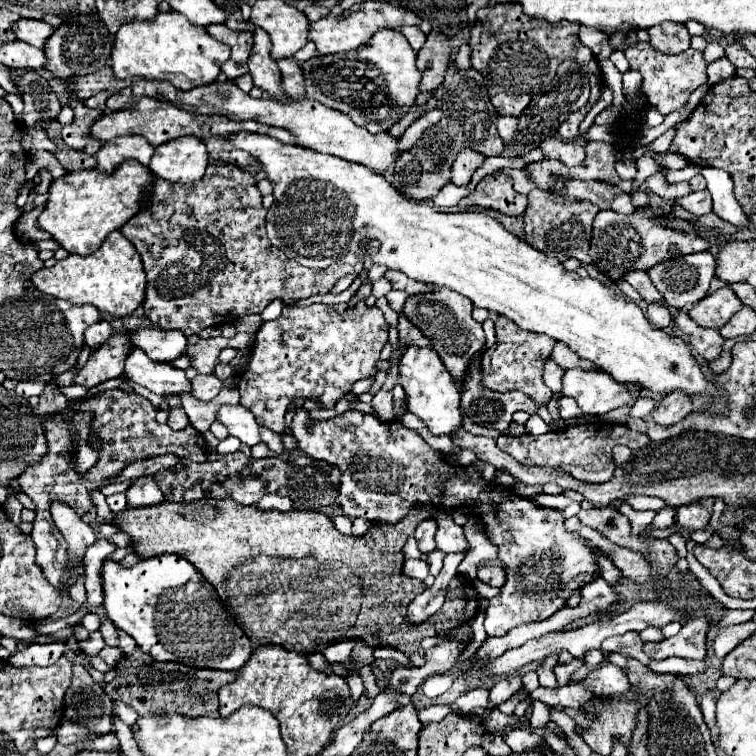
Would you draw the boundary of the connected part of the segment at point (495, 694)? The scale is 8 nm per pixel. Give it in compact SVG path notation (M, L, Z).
M512 676L512 678L502 678L492 686L490 692L490 700L492 704L500 704L504 700L508 700L512 696L512 692L522 688L522 678L520 676Z

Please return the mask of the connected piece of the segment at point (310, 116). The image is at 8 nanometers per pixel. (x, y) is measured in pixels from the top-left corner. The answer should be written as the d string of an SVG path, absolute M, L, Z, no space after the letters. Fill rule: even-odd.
M140 80L132 88L124 88L122 92L112 94L106 102L106 108L110 112L132 108L132 104L136 104L144 96L164 100L168 104L184 108L186 112L208 114L208 116L220 112L220 116L226 116L230 120L240 120L240 122L256 120L256 122L262 122L262 124L268 124L274 128L284 128L294 136L296 144L302 148L312 148L312 150L322 152L322 154L332 154L332 156L338 156L338 158L344 158L344 160L350 160L356 164L364 164L376 172L386 170L400 156L396 152L400 140L392 138L388 132L370 134L366 128L352 124L352 120L348 116L344 116L332 108L326 108L324 104L320 104L316 100L296 100L292 104L282 104L274 98L252 98L250 94L242 92L234 82L214 82L208 86L198 86L198 88L192 88L188 92L182 92L182 90L174 88L170 82Z

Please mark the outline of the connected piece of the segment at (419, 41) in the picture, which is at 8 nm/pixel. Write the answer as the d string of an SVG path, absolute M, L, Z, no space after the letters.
M404 26L400 32L408 38L408 42L410 42L410 46L412 46L414 50L420 50L420 48L422 48L422 44L424 44L424 40L426 40L426 34L424 34L418 26Z

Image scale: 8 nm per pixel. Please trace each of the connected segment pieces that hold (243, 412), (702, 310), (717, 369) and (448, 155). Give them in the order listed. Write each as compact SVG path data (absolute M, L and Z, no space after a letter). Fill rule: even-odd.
M222 406L218 420L228 428L230 436L238 438L242 444L252 448L258 442L262 442L258 424L256 424L252 412L248 412L246 408L242 408L242 406Z
M724 286L696 302L688 314L698 326L722 328L740 308L742 302L738 300L738 296L730 290L730 286Z
M738 338L726 340L724 346L722 346L722 354L720 354L716 360L710 362L710 370L712 370L714 374L720 374L720 372L724 372L724 370L730 366L730 350L732 350L732 346L734 346L736 342L738 342Z
M450 66L446 78L442 82L444 96L442 96L442 120L424 130L420 140L414 144L418 152L418 168L404 166L402 172L396 172L396 182L402 194L414 200L430 200L434 198L448 182L450 182L450 168L452 160L456 160L456 152L460 148L472 148L484 156L502 156L504 144L496 132L496 108L488 100L488 92L484 88L484 78L478 70L470 68L466 72L456 70ZM436 166L442 166L440 170Z

